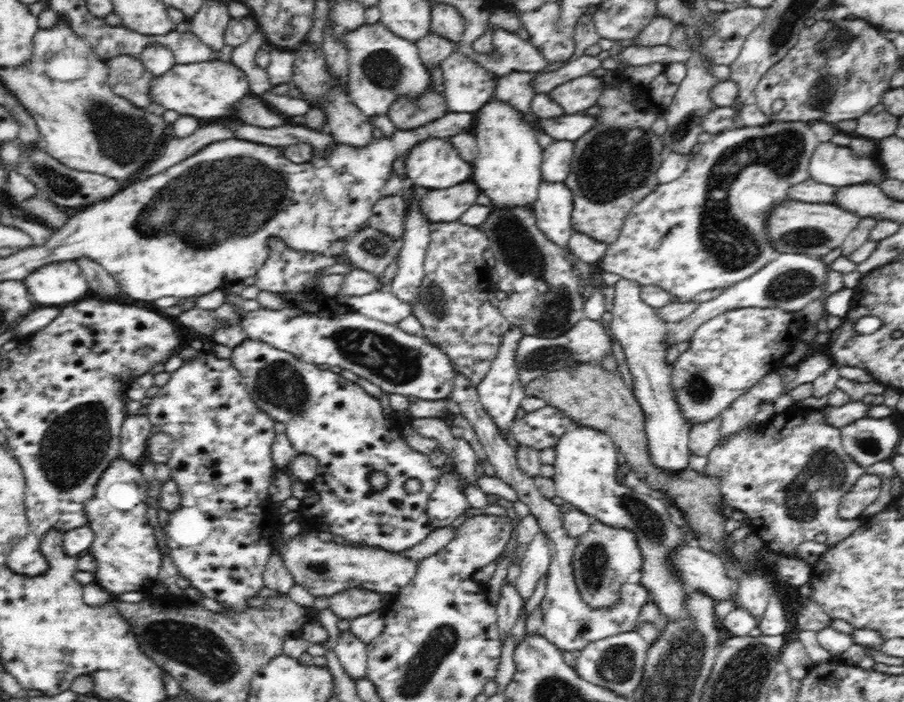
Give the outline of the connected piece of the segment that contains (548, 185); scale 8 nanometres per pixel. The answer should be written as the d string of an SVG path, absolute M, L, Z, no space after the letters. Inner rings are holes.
M541 180L537 199L533 202L533 214L540 231L559 247L568 245L572 236L573 208L572 191L566 183Z

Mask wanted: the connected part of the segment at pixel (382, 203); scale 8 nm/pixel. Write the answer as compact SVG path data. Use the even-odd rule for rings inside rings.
M401 195L383 196L372 208L369 226L398 241L404 232L406 208L407 204Z

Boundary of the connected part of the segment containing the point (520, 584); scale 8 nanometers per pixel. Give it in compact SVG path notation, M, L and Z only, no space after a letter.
M540 532L528 545L528 550L520 564L520 576L513 582L522 599L527 601L532 596L536 582L547 574L550 562L548 537L546 537L546 533Z

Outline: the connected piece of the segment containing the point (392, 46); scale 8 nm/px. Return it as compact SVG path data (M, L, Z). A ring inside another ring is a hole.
M364 23L340 37L348 47L346 94L366 117L388 115L396 98L420 98L431 84L431 75L428 68L424 67L415 43L396 36L384 23Z

